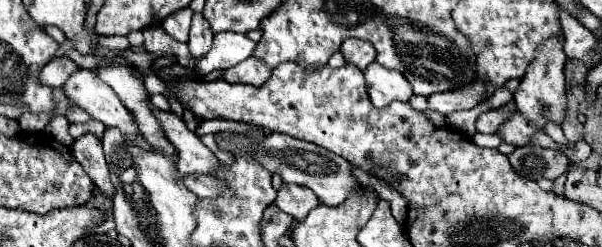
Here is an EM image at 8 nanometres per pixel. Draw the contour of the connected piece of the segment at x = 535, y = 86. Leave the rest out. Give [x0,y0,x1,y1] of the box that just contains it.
[513,35,567,129]

